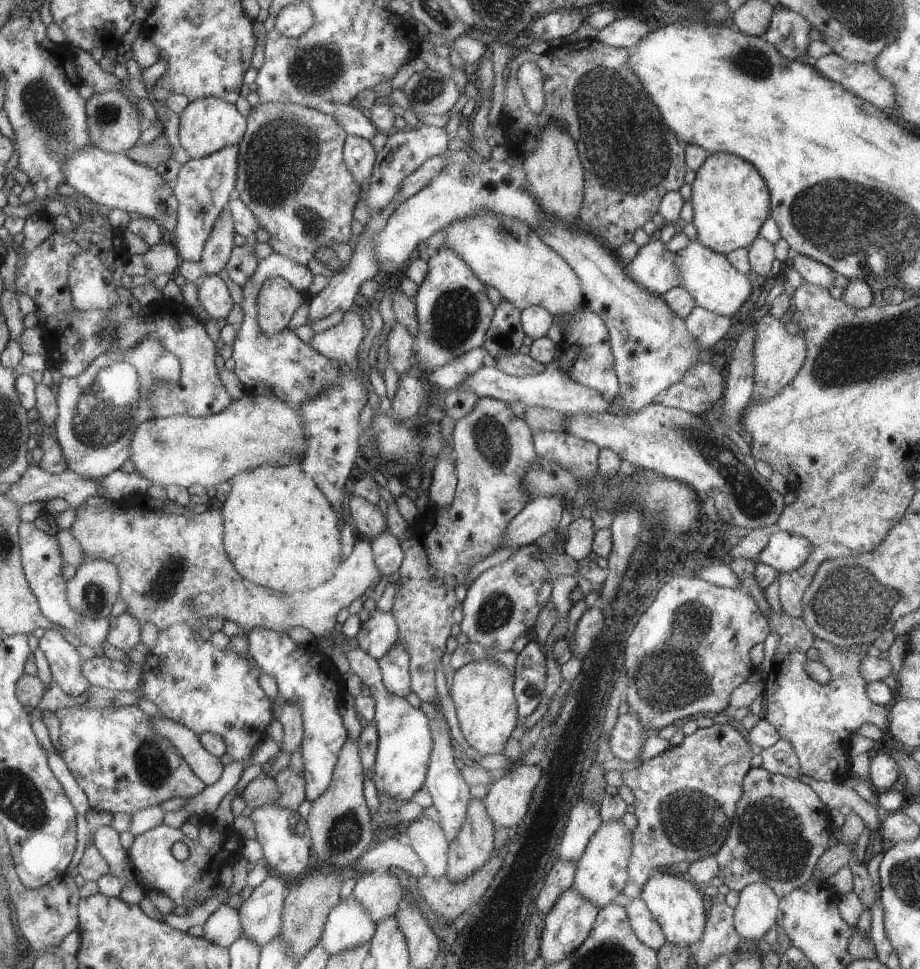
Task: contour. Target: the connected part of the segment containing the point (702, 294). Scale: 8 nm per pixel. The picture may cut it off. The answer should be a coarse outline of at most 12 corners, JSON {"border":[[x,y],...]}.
{"border":[[692,240],[675,254],[697,306],[733,314],[751,294],[747,275]]}

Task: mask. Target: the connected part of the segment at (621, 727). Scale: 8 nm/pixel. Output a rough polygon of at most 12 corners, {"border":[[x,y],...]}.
{"border":[[619,715],[608,736],[610,752],[633,761],[647,731],[637,715]]}

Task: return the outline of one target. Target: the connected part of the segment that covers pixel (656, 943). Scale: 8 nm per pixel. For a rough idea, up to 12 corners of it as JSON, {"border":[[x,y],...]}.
{"border":[[640,898],[624,909],[635,936],[657,951],[661,927]]}

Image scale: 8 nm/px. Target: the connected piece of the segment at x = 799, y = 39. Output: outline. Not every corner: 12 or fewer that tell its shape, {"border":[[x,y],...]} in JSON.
{"border":[[786,8],[772,10],[761,38],[782,57],[806,54],[810,24]]}

